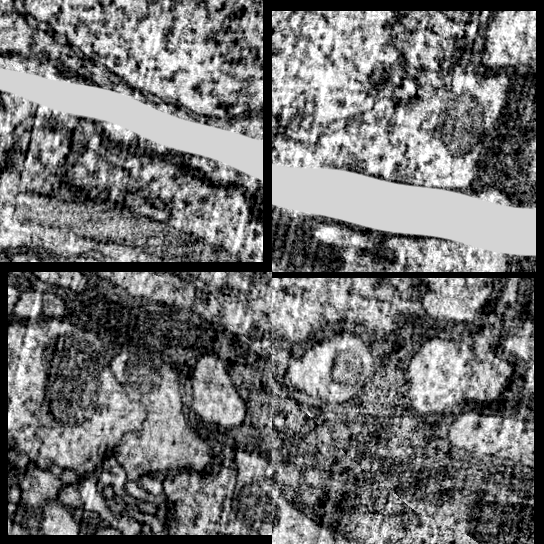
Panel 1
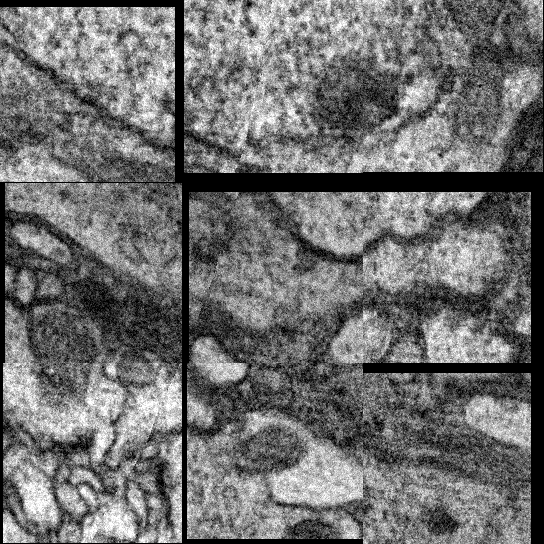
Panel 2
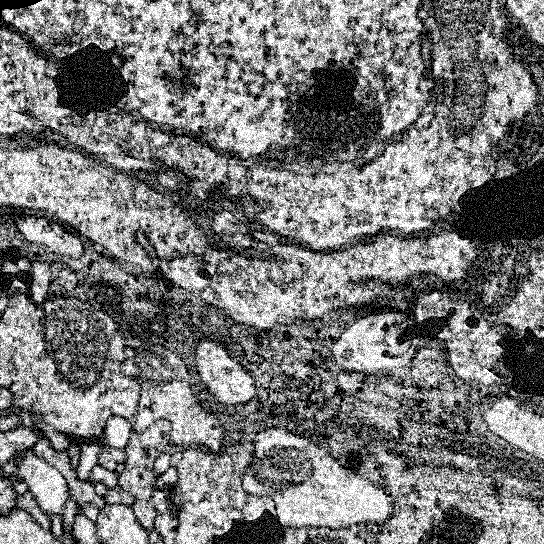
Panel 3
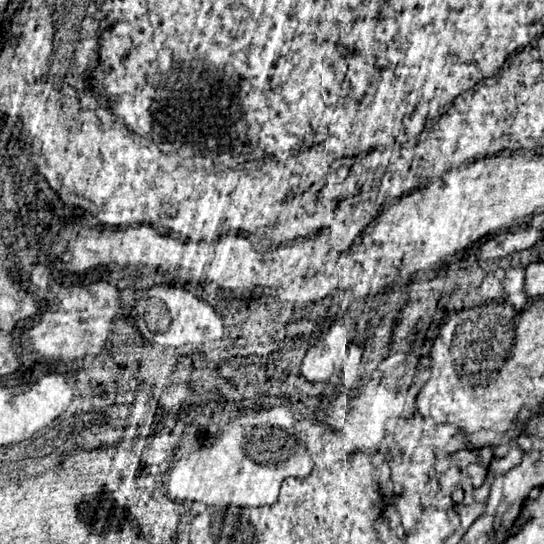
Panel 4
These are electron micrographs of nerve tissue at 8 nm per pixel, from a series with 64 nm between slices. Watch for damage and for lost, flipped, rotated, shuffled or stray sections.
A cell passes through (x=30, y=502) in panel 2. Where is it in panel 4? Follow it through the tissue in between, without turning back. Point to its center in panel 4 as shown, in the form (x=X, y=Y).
(x=538, y=464)

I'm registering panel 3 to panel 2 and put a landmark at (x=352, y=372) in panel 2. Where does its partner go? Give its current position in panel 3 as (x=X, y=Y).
(x=358, y=394)

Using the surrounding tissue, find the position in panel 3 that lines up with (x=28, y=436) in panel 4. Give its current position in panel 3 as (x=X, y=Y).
(x=528, y=457)

